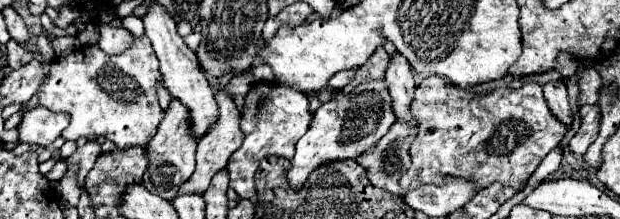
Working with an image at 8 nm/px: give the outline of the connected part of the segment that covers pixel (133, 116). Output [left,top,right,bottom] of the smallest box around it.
[37,37,165,149]

